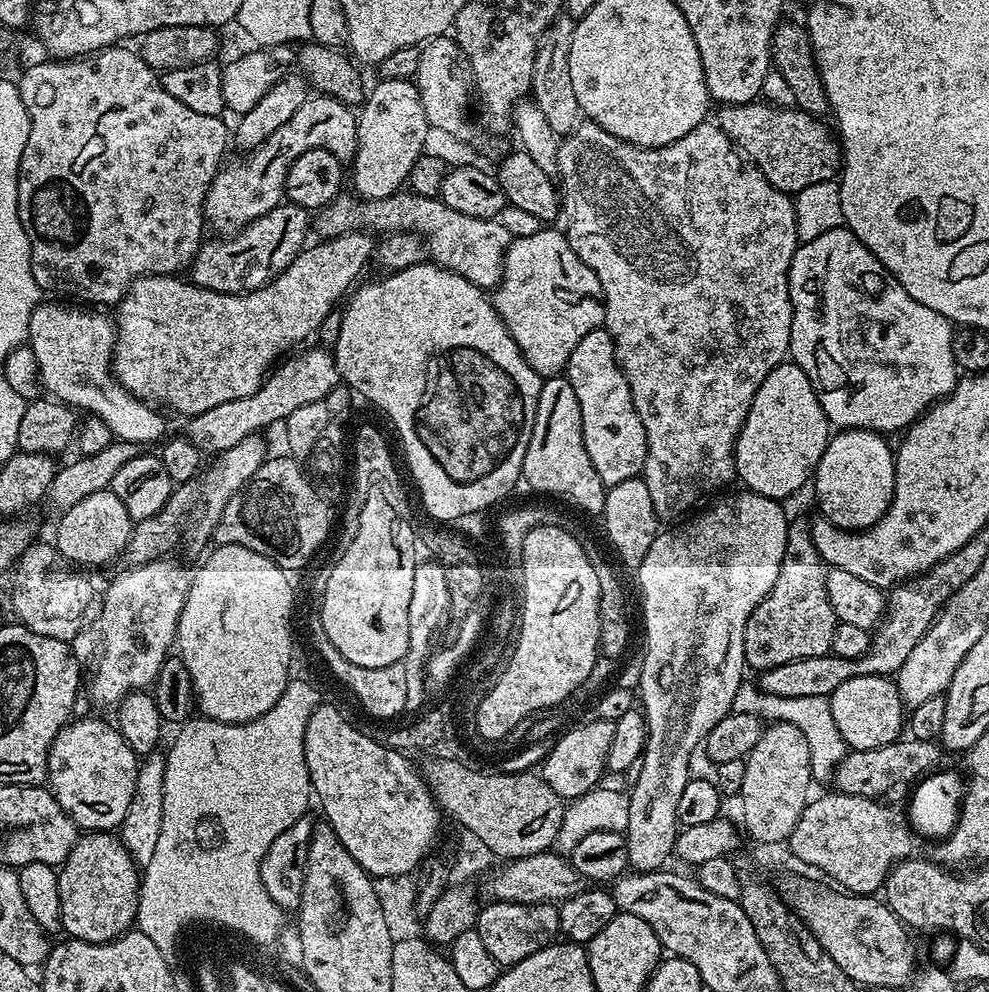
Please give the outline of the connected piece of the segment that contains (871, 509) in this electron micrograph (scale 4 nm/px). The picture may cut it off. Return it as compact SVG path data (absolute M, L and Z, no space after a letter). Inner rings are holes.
M865 428L840 430L829 439L814 473L814 485L816 500L820 503L819 515L826 517L834 526L845 530L871 530L892 504L896 485L896 458L893 445L888 445L884 440L887 439L881 433Z

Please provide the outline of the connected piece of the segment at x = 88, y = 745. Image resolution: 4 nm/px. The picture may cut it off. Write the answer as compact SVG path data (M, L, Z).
M76 718L64 725L48 751L47 787L66 810L77 829L106 832L119 829L134 795L135 750L122 738L119 728L104 720Z

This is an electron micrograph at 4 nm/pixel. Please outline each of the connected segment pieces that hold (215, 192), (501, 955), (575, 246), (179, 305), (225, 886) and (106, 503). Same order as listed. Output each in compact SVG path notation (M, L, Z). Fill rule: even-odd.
M250 148L241 160L233 164L225 163L213 178L204 196L203 219L213 228L213 233L221 237L241 232L250 222L262 218L270 210L277 208L285 199L284 183L288 177L288 167L293 157L277 152L274 156L262 156L260 148Z
M488 902L476 913L474 931L482 938L482 946L502 966L511 966L530 958L560 936L560 909L554 904L519 904L518 902Z
M581 122L569 134L563 137L558 150L558 164L560 166L560 174L558 177L558 187L562 193L562 216L563 219L568 219L568 228L566 227L566 235L570 246L574 250L574 254L578 254L578 258L582 258L582 262L586 262L586 266L590 266L590 270L594 270L594 274L598 274L598 282L602 282L602 290L604 291L604 322L603 327L608 329L612 335L612 341L616 347L616 360L620 364L622 374L626 378L626 382L630 386L630 394L634 402L634 410L638 410L638 418L642 418L642 426L646 430L646 442L648 443L648 453L646 454L646 462L642 479L646 482L646 490L650 490L650 502L654 502L654 510L657 517L661 521L672 520L675 516L680 516L683 512L688 512L703 496L711 494L715 488L724 488L731 480L737 479L736 475L736 439L744 425L746 414L752 405L754 394L758 394L758 386L762 386L762 382L766 382L766 374L770 374L770 370L774 370L774 366L785 363L789 359L790 353L790 326L792 325L792 303L790 302L790 294L788 293L788 271L790 270L790 262L794 258L798 247L796 239L796 206L793 197L786 192L779 192L768 179L756 169L756 165L740 151L737 145L732 143L722 129L719 123L705 122L694 126L694 130L690 130L690 134L686 134L686 138L678 138L678 142L667 144L661 148L636 148L633 144L622 142L618 138L614 138L614 134L610 134L606 130L602 130L602 126L591 122Z
M359 230L344 232L340 236L334 236L328 239L321 239L318 242L320 244L314 245L313 248L312 245L305 247L303 252L299 252L294 258L294 262L290 262L290 266L285 272L275 276L266 286L256 288L252 292L215 292L214 290L200 288L197 284L191 283L187 279L184 279L185 281L176 280L180 278L177 278L175 275L141 276L139 280L128 285L128 292L124 295L123 300L115 305L114 308L116 345L112 351L112 375L116 377L116 381L120 383L126 391L137 396L138 399L153 406L165 404L166 407L173 408L176 412L181 412L181 417L184 418L197 416L198 414L202 414L202 410L211 410L214 406L222 406L222 402L234 402L238 398L246 398L250 394L254 394L259 390L261 384L264 383L266 373L269 369L271 369L285 353L295 349L297 347L295 344L298 343L299 340L306 339L311 332L313 335L313 333L319 329L320 325L324 323L324 319L345 299L349 289L361 279L361 277L359 278L360 271L366 266L369 267L374 251L374 240L371 240L371 238L373 239L367 231Z
M292 678L289 679L282 698L278 698L278 702L274 702L274 706L270 706L270 710L266 710L266 714L262 718L251 720L245 724L227 724L207 718L196 718L185 723L177 731L181 732L177 734L172 749L167 749L166 752L166 786L162 794L162 830L158 834L158 847L154 850L154 858L150 858L150 862L142 872L140 897L134 921L138 931L146 934L146 938L150 938L150 942L154 942L154 946L158 946L160 952L171 953L170 950L175 946L180 932L184 932L186 928L186 925L181 922L180 916L200 912L200 902L222 902L222 906L236 906L236 912L248 912L248 922L252 922L252 928L260 928L262 920L270 920L268 918L270 906L268 906L267 897L264 896L263 888L260 888L259 883L260 863L266 850L270 848L270 842L274 842L274 838L278 838L278 834L282 834L282 830L290 830L292 823L307 813L304 811L308 808L308 796L310 800L313 790L310 774L306 770L304 734L310 714L314 714L314 710L321 702L322 696L316 693L316 688L310 681Z
M110 488L82 498L59 517L56 540L54 539L57 553L62 558L84 566L100 566L115 557L117 559L128 544L134 523L126 511L126 506L122 505Z

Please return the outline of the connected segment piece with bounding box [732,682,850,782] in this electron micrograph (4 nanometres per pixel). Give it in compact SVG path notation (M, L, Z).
M745 682L740 685L738 694L734 694L732 711L742 714L754 714L768 722L783 722L798 726L802 734L806 736L806 742L810 746L812 755L812 778L813 781L831 781L836 774L844 756L850 749L847 742L838 734L838 725L834 722L834 714L830 714L828 697L818 698L778 698L778 694L766 694L761 692L755 683Z

